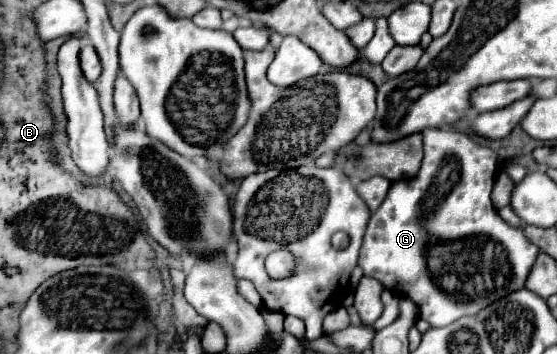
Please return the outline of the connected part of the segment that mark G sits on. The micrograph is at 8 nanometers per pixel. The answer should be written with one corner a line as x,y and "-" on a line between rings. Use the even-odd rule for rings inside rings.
427,129
423,133
423,149
425,157
417,177
395,181
381,207
371,215
359,253
359,267
367,277
377,279
387,289
411,297
419,309
419,317
431,327
447,327
461,317
477,315
483,307
495,303
495,299
523,289
541,251
525,237
525,225
513,227
505,223
491,203
491,189
499,169
499,159
493,149
477,145
465,133
445,129
-
483,271
491,273
493,289
463,289
465,281
477,273
483,275

